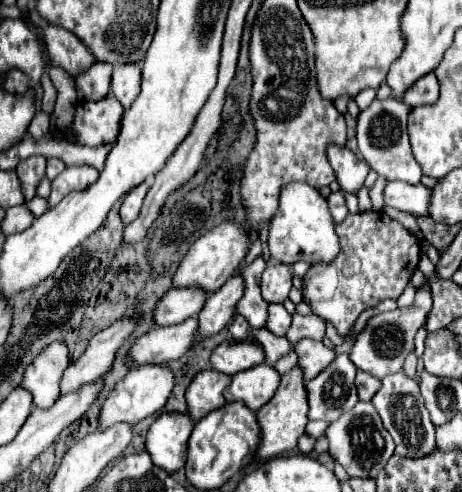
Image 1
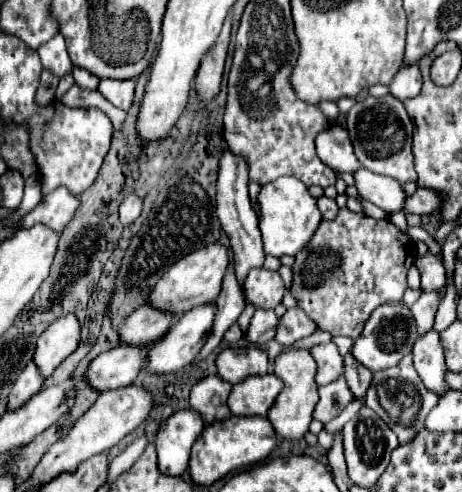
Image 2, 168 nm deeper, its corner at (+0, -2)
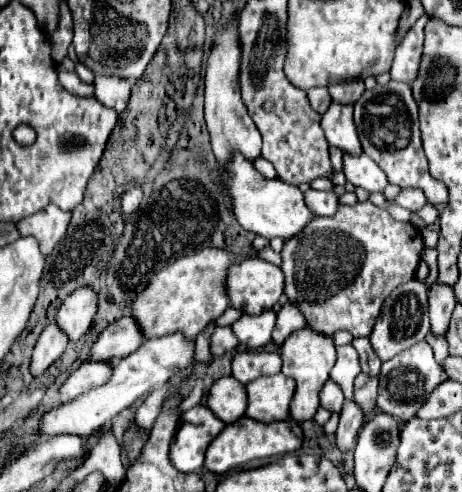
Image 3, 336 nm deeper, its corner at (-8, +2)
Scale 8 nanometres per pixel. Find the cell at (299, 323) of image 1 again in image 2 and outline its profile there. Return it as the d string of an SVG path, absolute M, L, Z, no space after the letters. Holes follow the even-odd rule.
M290 308L278 320L276 340L282 346L292 346L296 340L310 336L312 332L316 332L316 324L312 324L312 320L308 320L308 316L304 316L304 312L300 312L300 308Z

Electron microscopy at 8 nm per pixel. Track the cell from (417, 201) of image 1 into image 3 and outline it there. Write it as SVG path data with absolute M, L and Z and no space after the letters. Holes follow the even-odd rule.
M344 154L344 174L346 174L348 182L352 182L354 186L360 186L368 192L384 192L384 188L388 186L384 170L364 154L360 154L356 158Z

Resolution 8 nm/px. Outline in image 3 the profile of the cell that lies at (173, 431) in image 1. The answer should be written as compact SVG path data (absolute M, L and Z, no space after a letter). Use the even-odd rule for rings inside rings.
M194 406L180 416L176 436L172 440L172 466L180 472L198 472L204 464L204 452L212 438L220 434L224 422L210 408Z

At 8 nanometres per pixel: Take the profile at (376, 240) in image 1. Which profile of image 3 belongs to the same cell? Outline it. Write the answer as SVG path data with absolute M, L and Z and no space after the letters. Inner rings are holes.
M356 202L354 206L338 206L332 218L314 218L300 234L284 242L282 250L282 272L286 276L286 296L296 304L308 320L308 326L320 334L334 334L338 330L348 330L352 336L370 336L374 322L380 314L382 302L390 296L394 288L412 280L416 268L422 260L424 240L414 224L394 220L384 208L370 202Z

